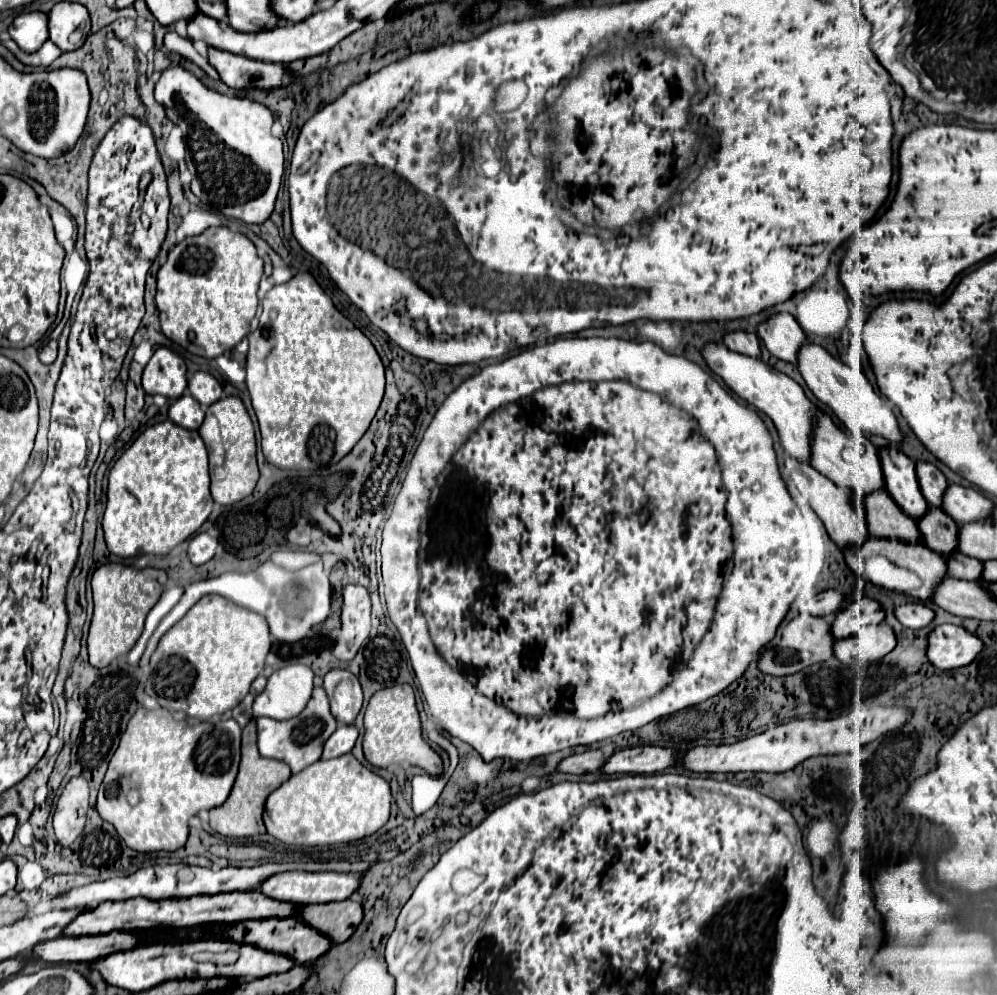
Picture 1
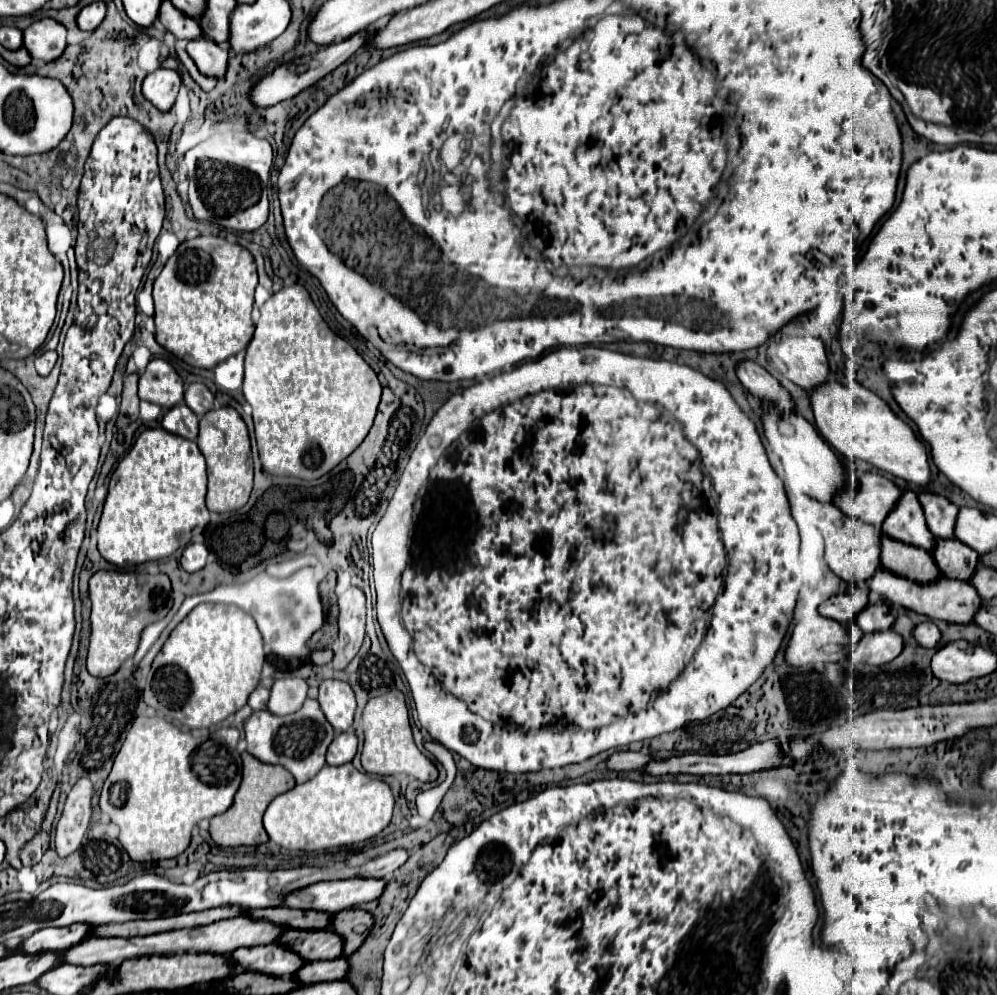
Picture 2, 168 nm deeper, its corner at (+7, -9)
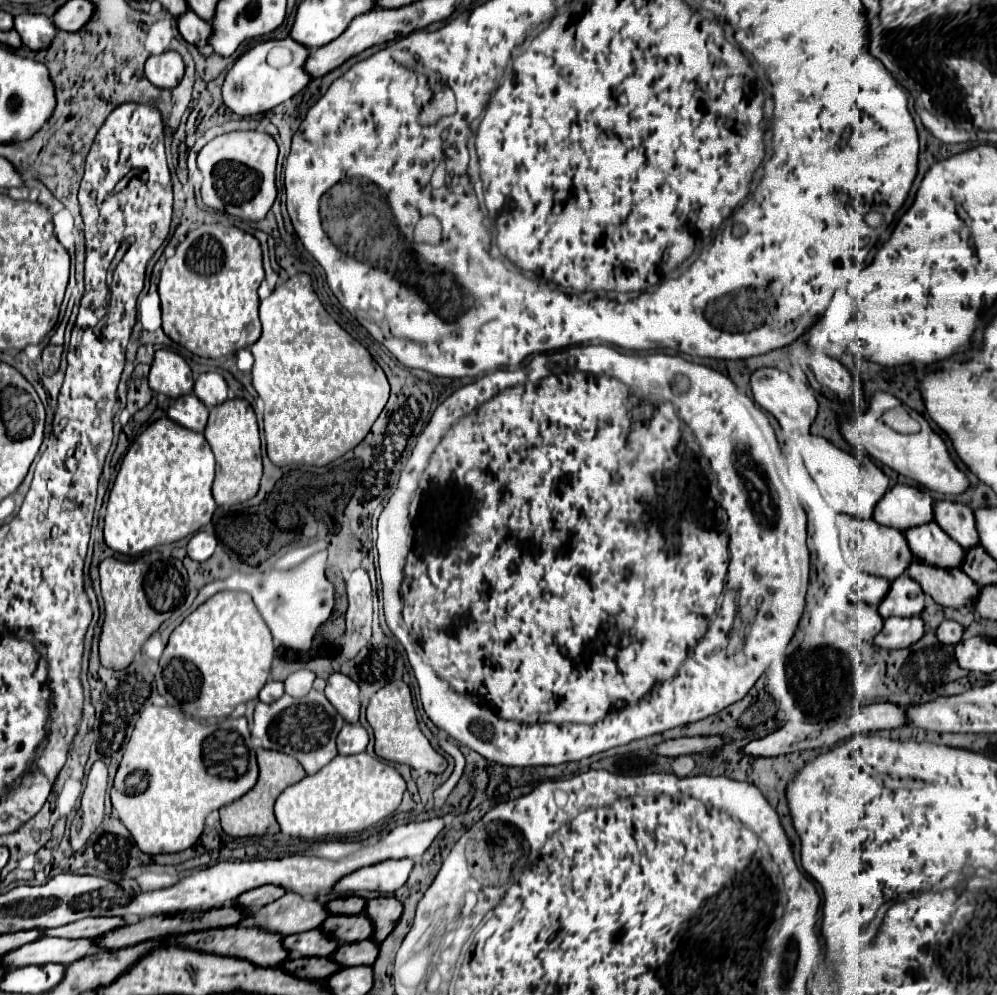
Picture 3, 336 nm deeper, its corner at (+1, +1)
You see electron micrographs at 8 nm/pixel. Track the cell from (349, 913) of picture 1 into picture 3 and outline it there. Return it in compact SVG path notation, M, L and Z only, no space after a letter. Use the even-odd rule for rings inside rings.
M375 898L367 902L365 908L365 916L369 916L371 924L375 924L375 932L373 932L373 940L381 942L395 926L395 922L401 916L401 902L397 898Z

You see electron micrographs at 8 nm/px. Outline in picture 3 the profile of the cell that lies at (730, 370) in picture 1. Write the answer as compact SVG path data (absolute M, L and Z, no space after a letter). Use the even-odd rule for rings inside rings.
M815 434L801 436L799 452L801 452L807 472L819 486L823 500L835 512L853 514L857 518L871 518L873 506L883 498L883 494L887 492L887 488L891 484L889 478L881 472L881 468L877 468L869 458L867 458L867 466L863 466L861 462L857 462L857 458L853 454L833 446L827 438L815 436Z

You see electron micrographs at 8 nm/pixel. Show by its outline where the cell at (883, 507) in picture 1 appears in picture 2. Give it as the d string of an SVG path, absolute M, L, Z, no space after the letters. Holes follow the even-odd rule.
M887 536L881 538L881 564L885 570L909 578L917 584L931 584L943 578L929 552L901 544L897 540L889 540Z

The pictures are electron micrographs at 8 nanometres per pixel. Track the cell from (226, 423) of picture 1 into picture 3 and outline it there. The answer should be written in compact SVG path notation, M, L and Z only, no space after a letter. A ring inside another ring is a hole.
M229 398L223 404L209 410L209 422L205 428L205 438L215 454L217 472L213 482L213 498L219 506L239 504L253 498L259 490L261 480L261 440L255 420L255 412L247 400Z

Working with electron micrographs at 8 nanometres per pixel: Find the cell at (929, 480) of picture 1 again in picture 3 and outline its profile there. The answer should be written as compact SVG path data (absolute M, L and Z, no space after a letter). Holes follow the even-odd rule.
M937 500L935 502L935 522L965 550L979 544L973 510L969 506L949 502L949 500Z

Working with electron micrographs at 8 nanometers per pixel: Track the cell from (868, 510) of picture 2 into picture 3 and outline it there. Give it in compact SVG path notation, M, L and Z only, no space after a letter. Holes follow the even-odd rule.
M895 484L875 506L873 520L897 530L907 530L933 520L933 498L927 490Z

